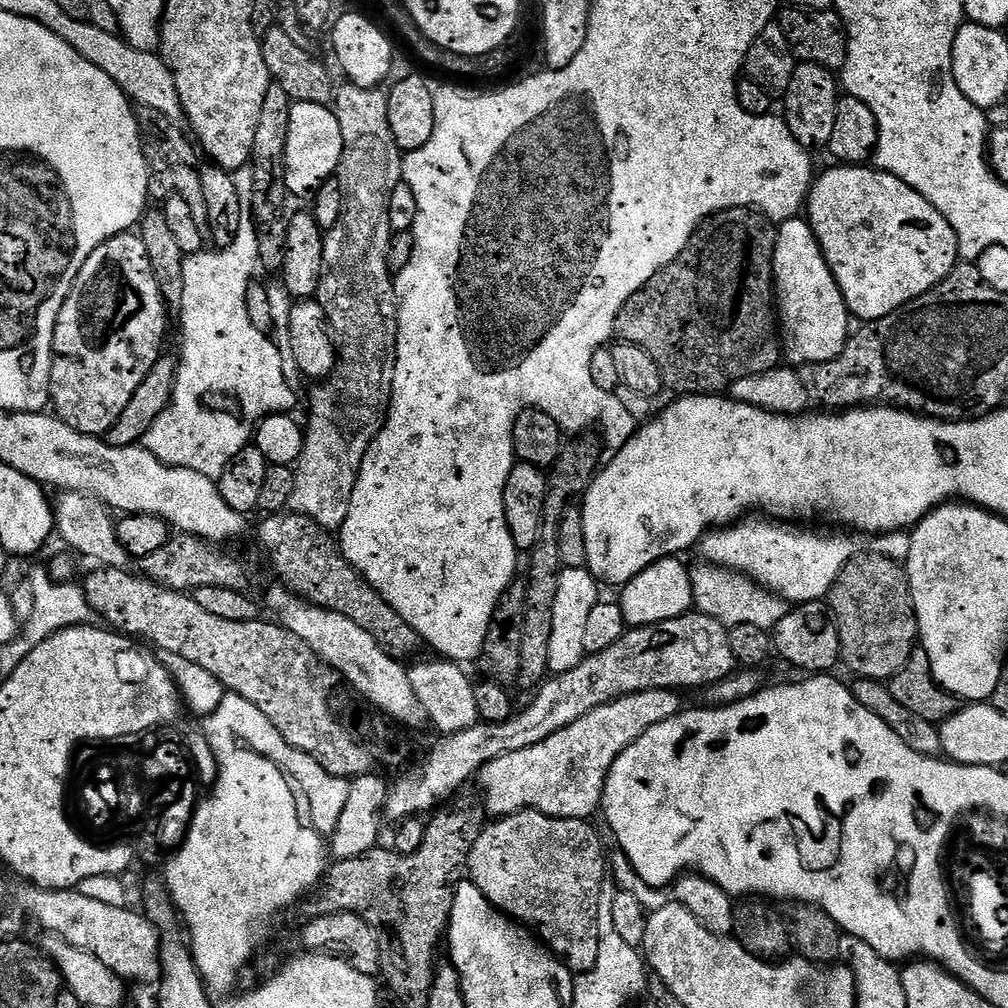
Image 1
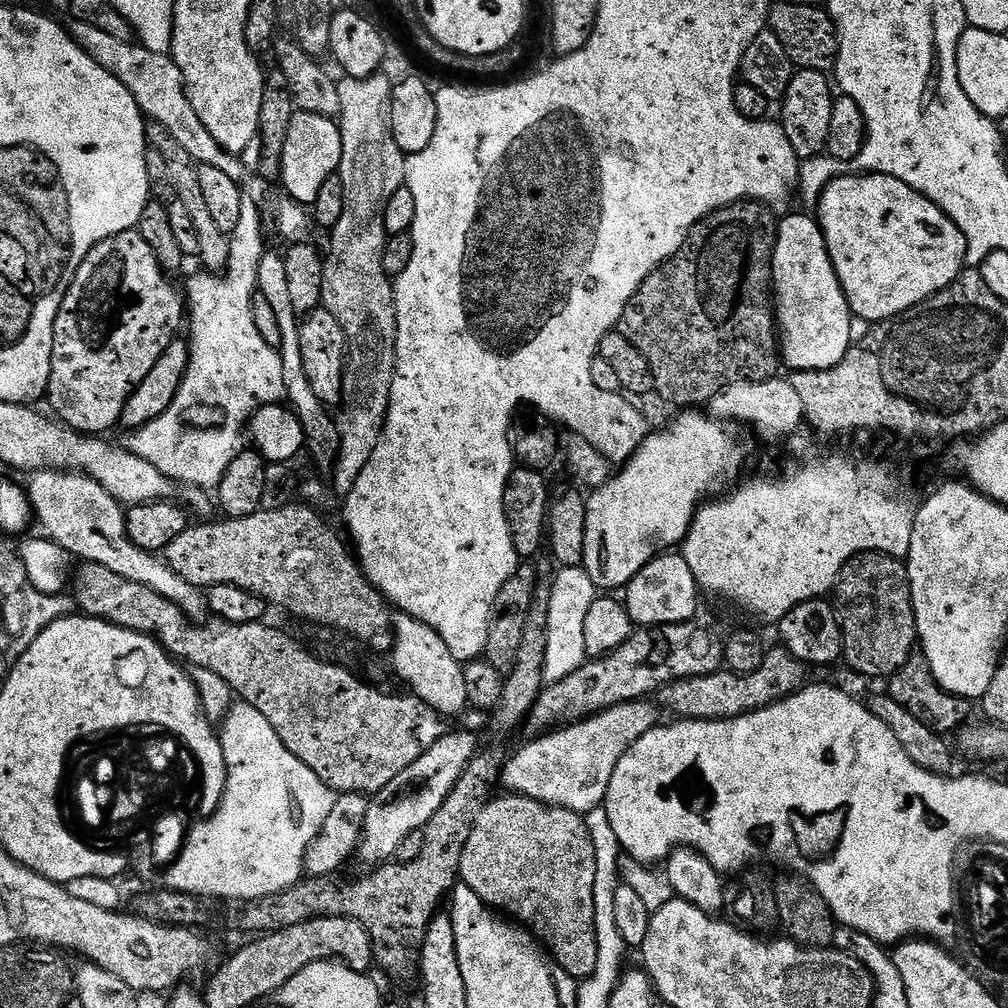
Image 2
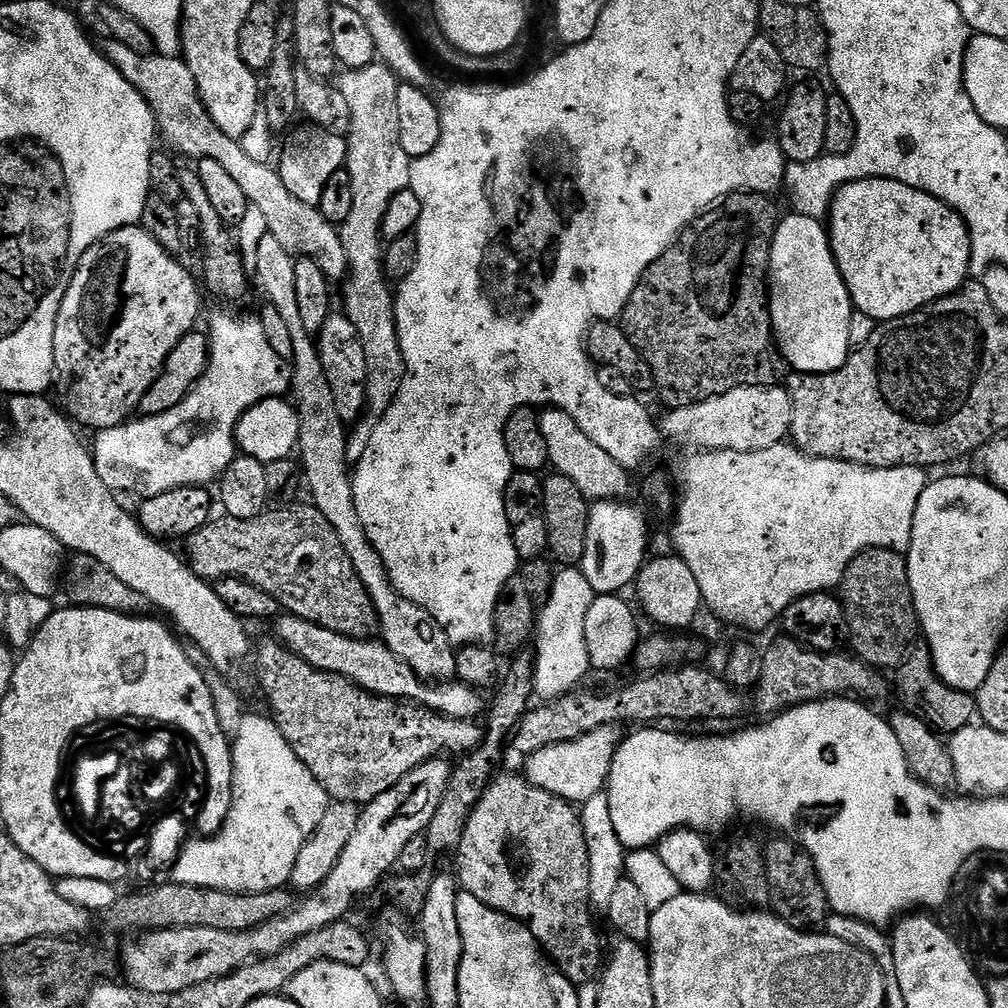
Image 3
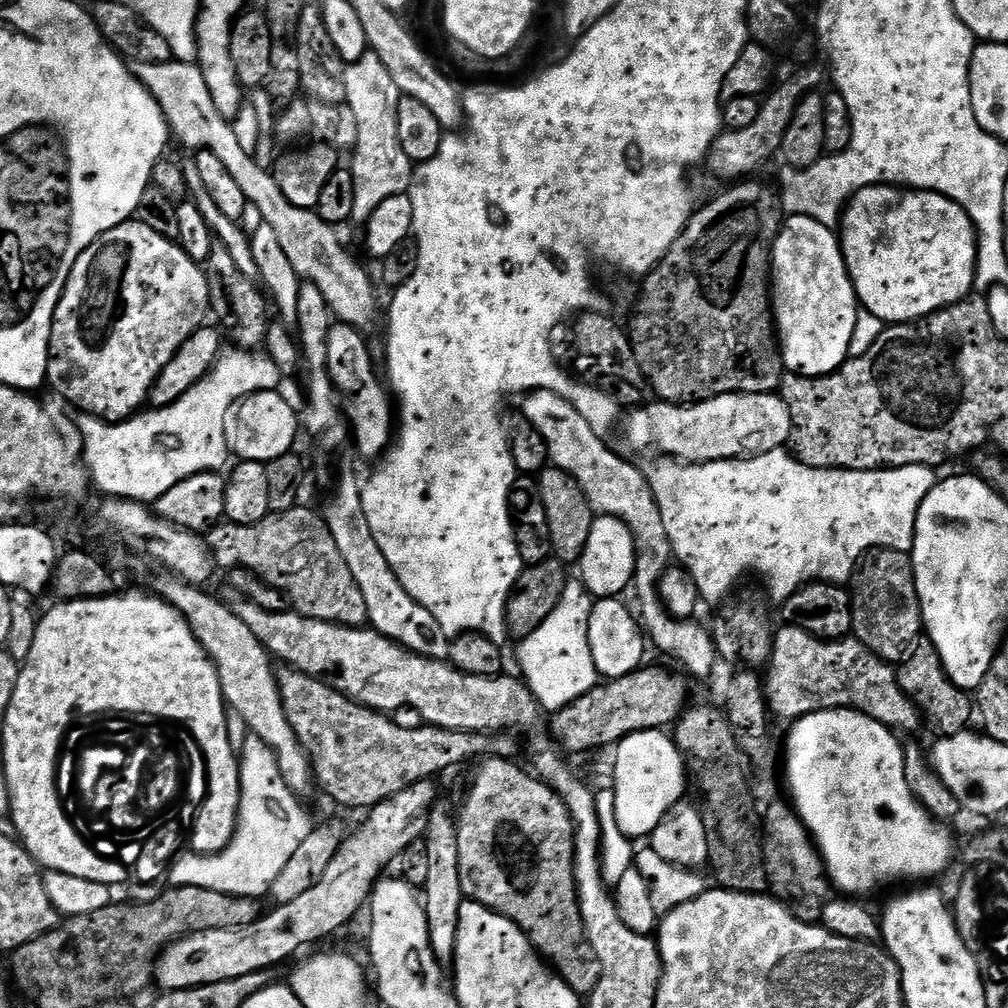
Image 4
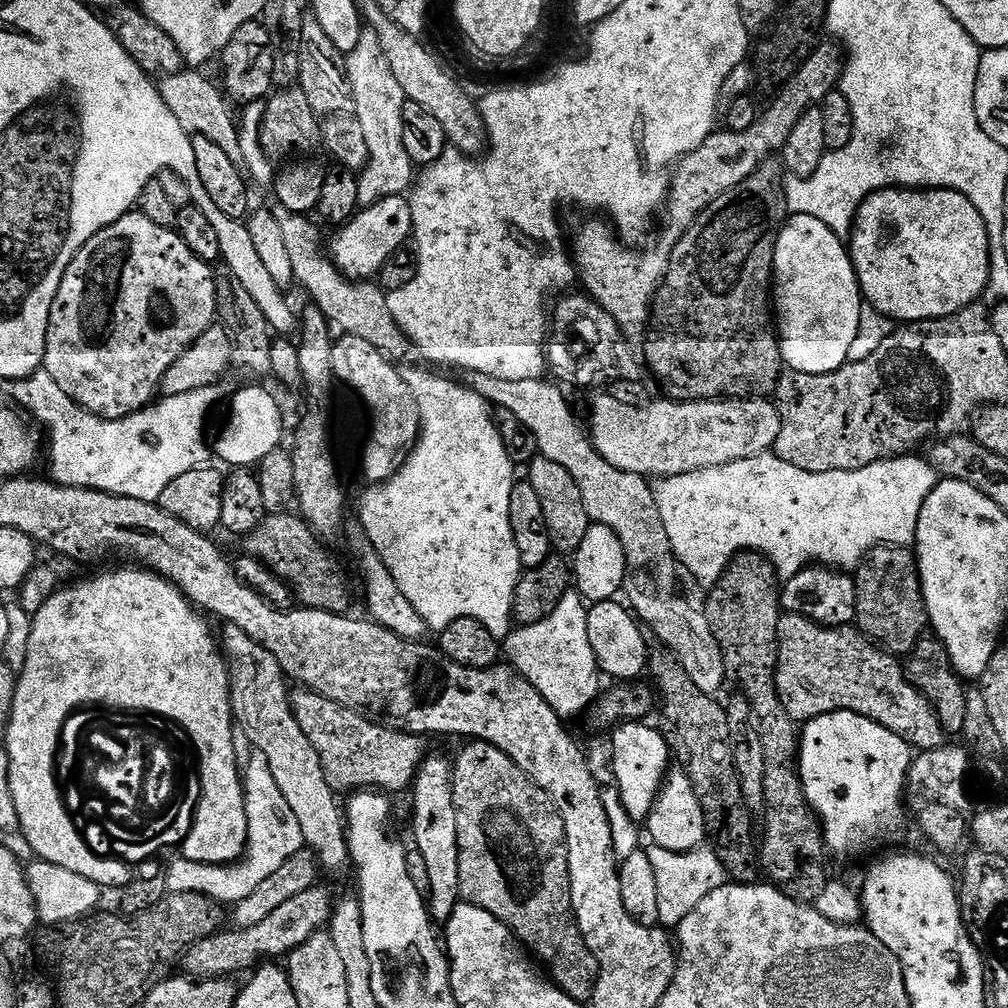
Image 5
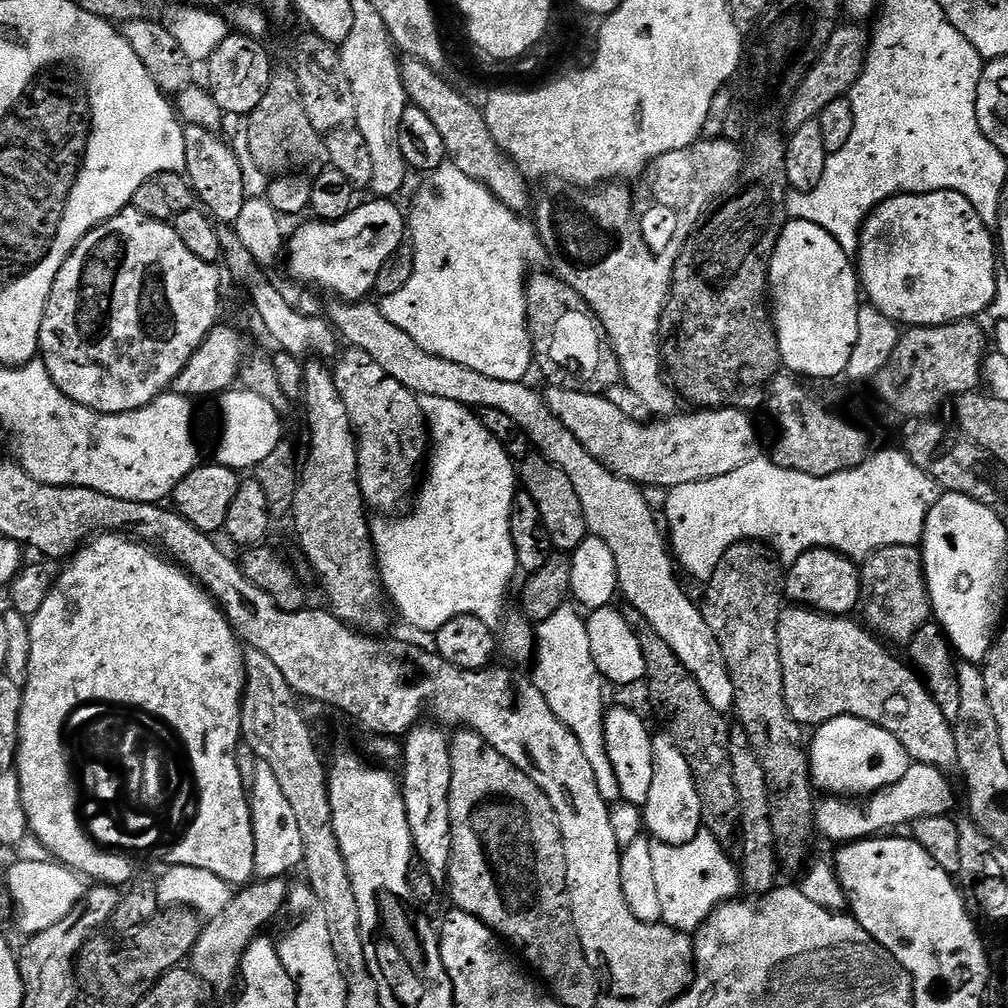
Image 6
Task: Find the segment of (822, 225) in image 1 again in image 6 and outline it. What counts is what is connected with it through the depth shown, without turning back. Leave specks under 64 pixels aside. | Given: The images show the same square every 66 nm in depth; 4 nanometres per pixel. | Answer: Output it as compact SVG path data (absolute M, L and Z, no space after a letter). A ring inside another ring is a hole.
M923 192L917 196L901 194L891 196L889 200L884 200L876 208L868 213L868 218L860 229L860 251L858 253L858 279L867 303L876 307L879 311L896 322L900 326L911 326L914 328L933 328L939 324L953 324L955 320L966 320L979 317L987 313L992 299L996 293L996 260L998 261L998 244L994 239L993 229L988 228L978 218L978 210L970 206L970 202L961 192Z

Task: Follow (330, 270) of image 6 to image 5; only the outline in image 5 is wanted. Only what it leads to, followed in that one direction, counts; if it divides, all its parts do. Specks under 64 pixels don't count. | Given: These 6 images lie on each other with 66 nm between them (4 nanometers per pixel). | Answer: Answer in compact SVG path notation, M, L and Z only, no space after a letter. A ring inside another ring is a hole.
M401 194L382 198L361 207L356 215L339 229L330 244L330 256L340 273L353 282L368 282L379 273L390 254L401 251L412 236L412 211L408 196Z

